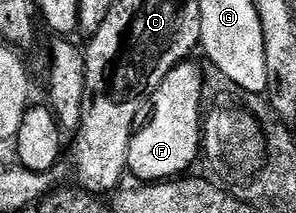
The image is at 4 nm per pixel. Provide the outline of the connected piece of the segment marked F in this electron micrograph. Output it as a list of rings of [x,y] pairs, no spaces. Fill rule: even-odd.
[[[192,63],[173,67],[149,99],[149,112],[129,143],[127,167],[139,183],[158,183],[186,174],[201,153],[201,110],[204,70]]]

